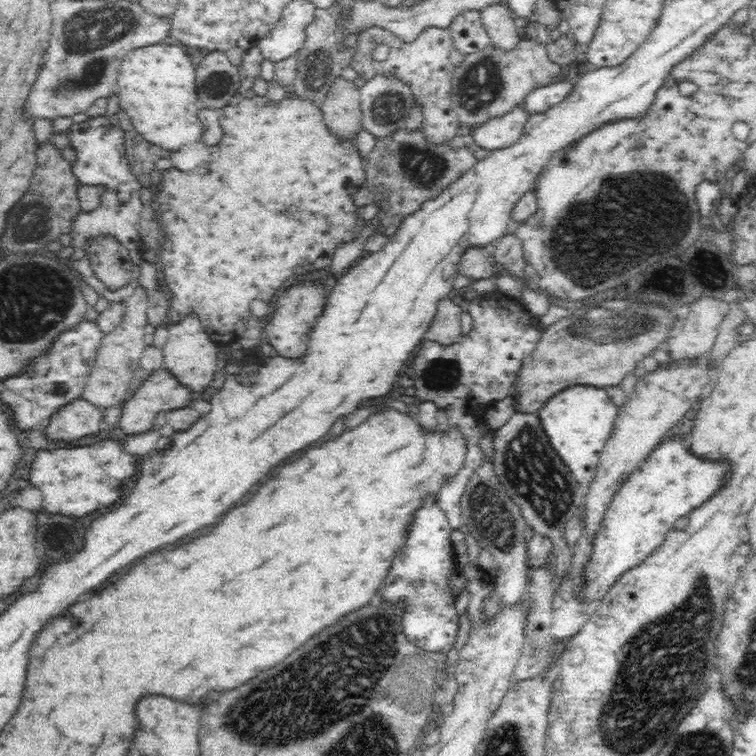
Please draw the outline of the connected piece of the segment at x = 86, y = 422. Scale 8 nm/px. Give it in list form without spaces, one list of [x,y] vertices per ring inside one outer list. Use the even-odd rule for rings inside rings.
[[[80,396],[60,407],[50,418],[44,430],[50,438],[82,438],[100,432],[100,422],[104,420],[103,408]]]

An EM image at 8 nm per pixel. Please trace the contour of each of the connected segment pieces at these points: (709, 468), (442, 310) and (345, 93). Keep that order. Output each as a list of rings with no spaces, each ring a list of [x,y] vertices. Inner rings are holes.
[[[682,434],[671,435],[662,439],[643,460],[643,463],[624,481],[618,492],[612,497],[601,520],[598,532],[592,542],[592,555],[584,571],[584,578],[588,587],[586,598],[602,598],[608,586],[612,584],[619,574],[637,565],[654,548],[662,544],[665,534],[674,529],[674,522],[692,510],[706,504],[712,496],[716,496],[728,482],[732,480],[734,465],[726,458],[708,458],[698,456],[692,445],[686,442]]]
[[[443,299],[436,305],[434,316],[423,336],[424,340],[436,341],[438,344],[451,345],[461,337],[460,305]]]
[[[335,76],[322,98],[320,109],[328,127],[346,137],[354,137],[362,126],[362,111],[359,88],[352,80]]]

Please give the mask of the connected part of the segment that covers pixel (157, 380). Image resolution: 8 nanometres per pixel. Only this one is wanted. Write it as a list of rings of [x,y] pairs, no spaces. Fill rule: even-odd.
[[[166,367],[155,370],[152,376],[142,380],[140,388],[144,388],[144,392],[133,392],[127,396],[126,401],[122,403],[121,418],[116,426],[120,432],[126,432],[126,436],[144,433],[152,428],[152,416],[156,413],[181,409],[190,404],[194,398],[194,390],[182,383],[178,377],[176,377],[176,382],[172,382],[172,386],[168,386],[170,376],[174,376],[174,373]],[[156,384],[166,384],[166,390],[154,390]]]

